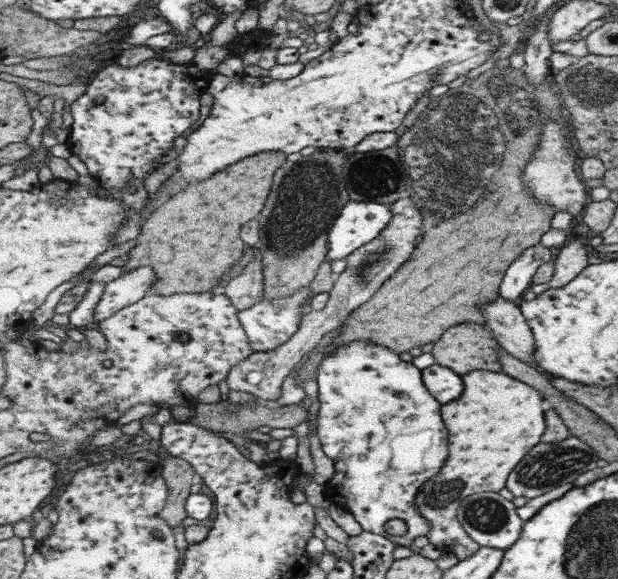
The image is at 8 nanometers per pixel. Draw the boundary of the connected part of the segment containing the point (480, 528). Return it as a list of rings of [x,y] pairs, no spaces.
[[[479,492],[465,498],[459,508],[458,520],[481,547],[497,548],[503,551],[507,551],[521,539],[525,524],[518,514],[518,508],[513,506],[513,502],[505,500],[497,492]]]

